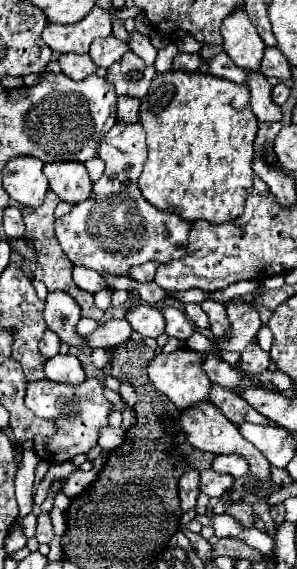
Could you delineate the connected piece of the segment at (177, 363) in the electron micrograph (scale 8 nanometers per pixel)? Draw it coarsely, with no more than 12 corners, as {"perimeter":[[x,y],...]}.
{"perimeter":[[178,348],[148,366],[180,412],[210,402],[202,352]]}

